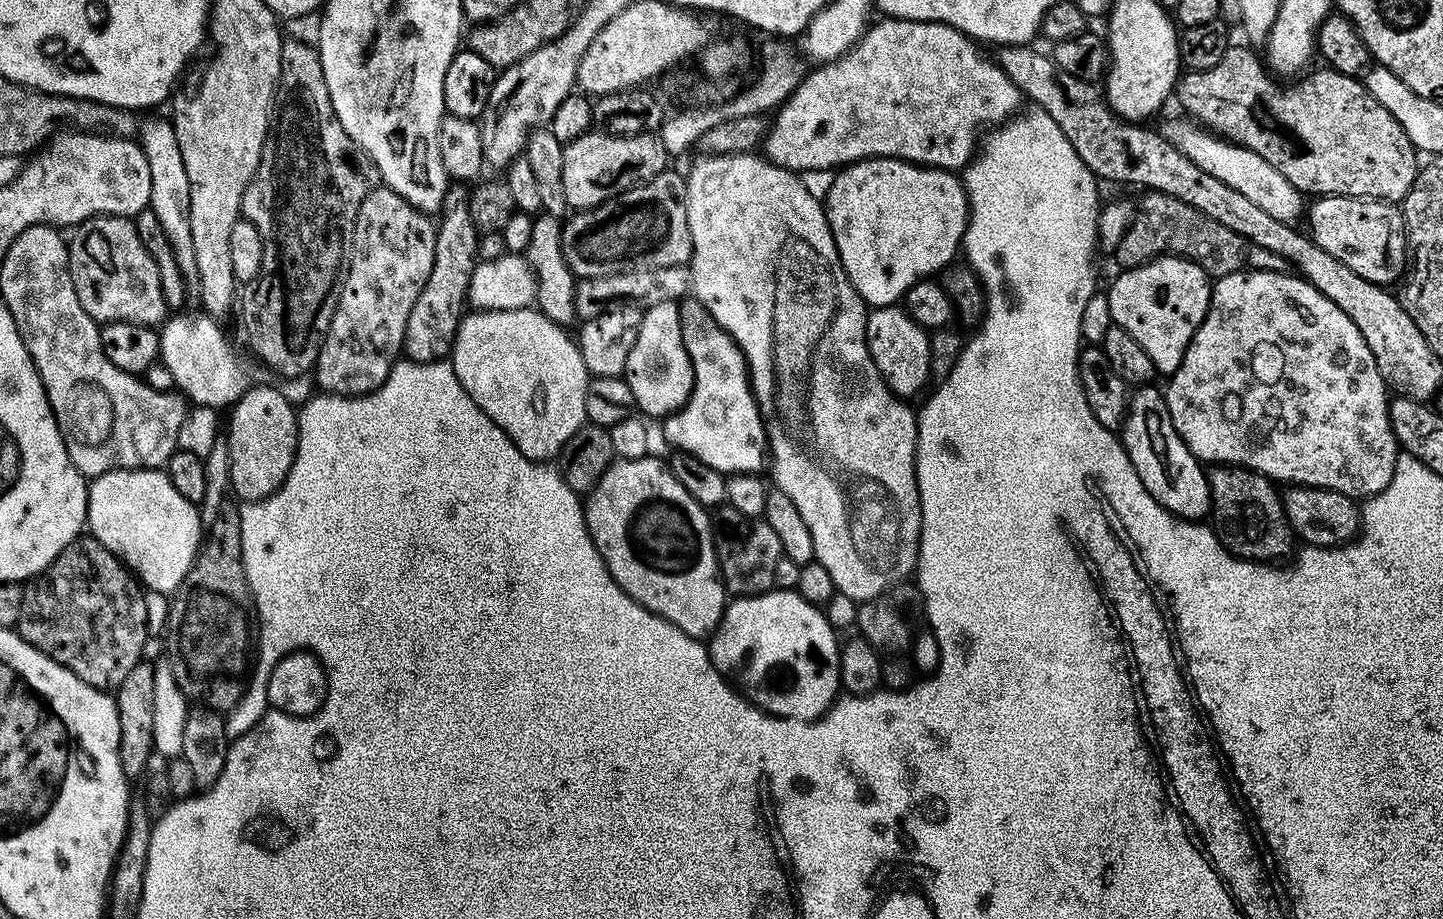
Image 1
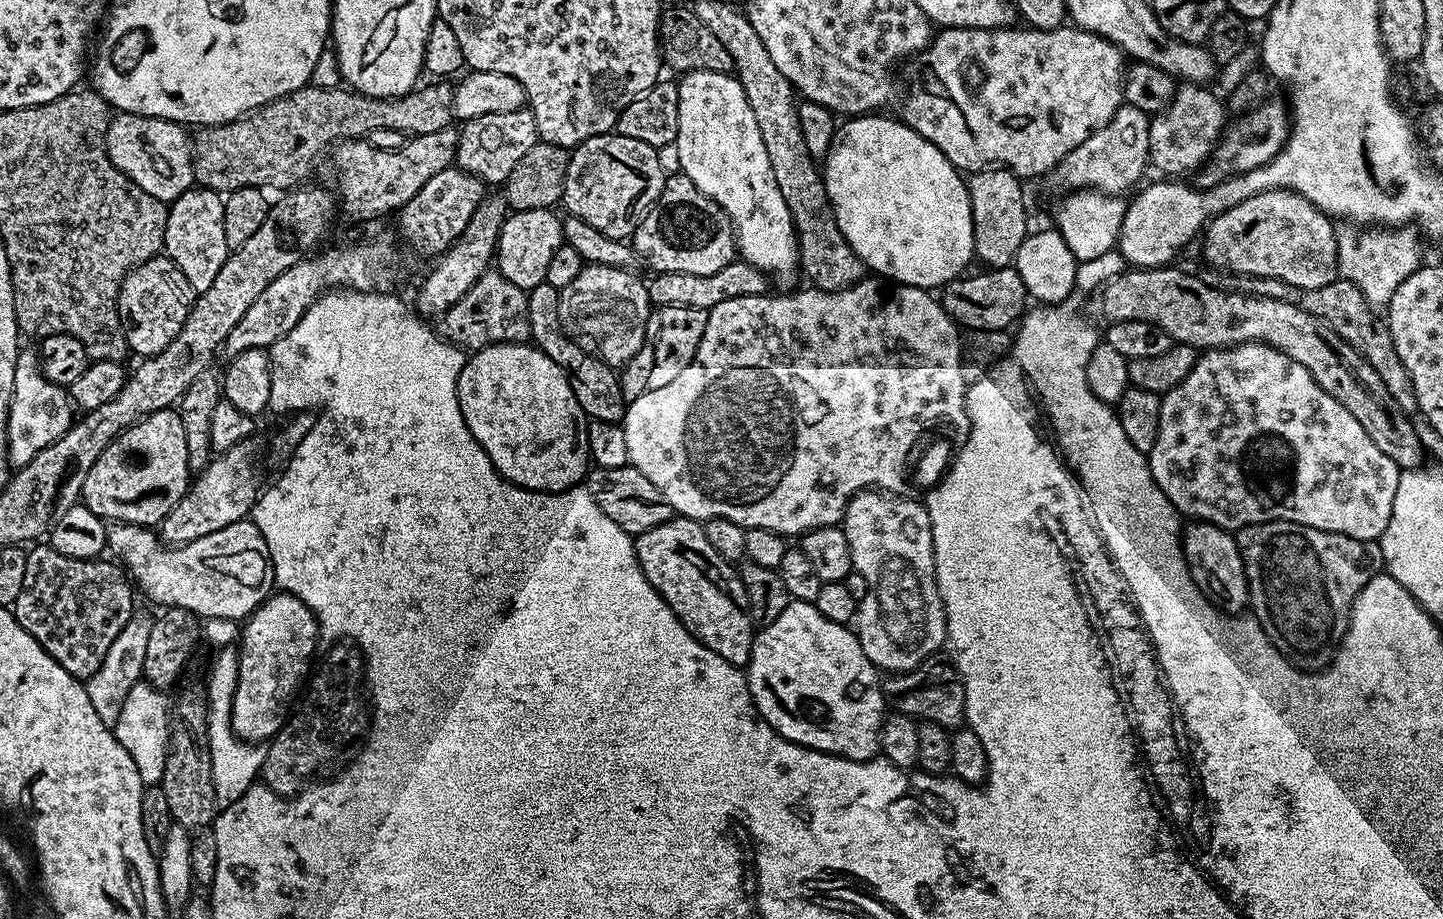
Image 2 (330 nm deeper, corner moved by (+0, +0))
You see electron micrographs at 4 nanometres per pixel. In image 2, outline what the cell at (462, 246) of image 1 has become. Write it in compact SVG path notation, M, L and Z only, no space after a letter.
M531 107L518 110L506 110L502 114L482 114L478 118L470 118L459 125L458 150L455 167L477 176L485 185L503 185L510 178L510 170L518 166L522 154L527 154L530 146L538 143L538 126L534 122Z

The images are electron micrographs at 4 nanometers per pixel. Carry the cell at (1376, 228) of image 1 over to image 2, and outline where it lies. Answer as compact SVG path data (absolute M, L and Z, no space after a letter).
M1267 188L1265 192L1255 192L1252 196L1233 204L1227 208L1225 212L1220 212L1208 221L1202 232L1202 240L1204 236L1204 256L1212 263L1211 267L1216 270L1223 270L1228 274L1237 276L1269 276L1270 278L1278 278L1282 282L1286 282L1290 286L1298 286L1306 290L1314 290L1321 288L1337 279L1336 268L1336 233L1337 229L1332 228L1333 221L1330 219L1327 212L1322 211L1318 206L1311 204L1305 196L1292 192L1289 188Z

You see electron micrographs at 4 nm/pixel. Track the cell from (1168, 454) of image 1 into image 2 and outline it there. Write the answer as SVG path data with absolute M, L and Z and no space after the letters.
M1205 520L1189 523L1182 532L1184 561L1196 589L1208 597L1221 612L1240 614L1249 607L1248 579L1242 566L1242 554L1236 545L1236 537L1227 528L1207 524Z

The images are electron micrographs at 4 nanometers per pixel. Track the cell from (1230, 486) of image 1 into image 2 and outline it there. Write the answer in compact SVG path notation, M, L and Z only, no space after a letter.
M1271 520L1258 522L1235 533L1236 545L1242 554L1242 566L1248 579L1250 612L1259 620L1270 642L1297 668L1323 670L1336 655L1340 641L1348 633L1348 619L1354 606L1354 598L1370 582L1374 575L1369 545L1346 534L1318 530L1314 526L1302 526L1298 522Z

